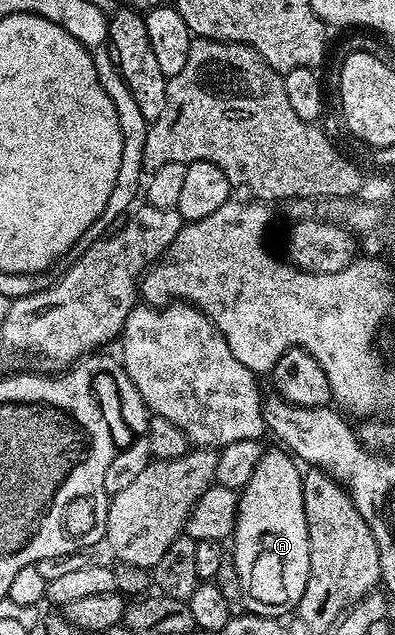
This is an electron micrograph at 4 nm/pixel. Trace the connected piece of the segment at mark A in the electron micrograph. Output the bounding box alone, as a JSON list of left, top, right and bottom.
[230,449,310,619]

